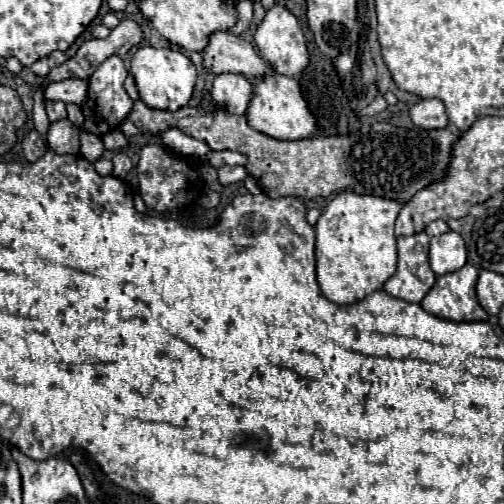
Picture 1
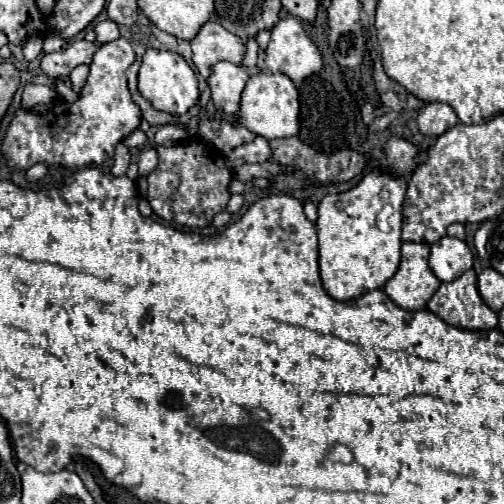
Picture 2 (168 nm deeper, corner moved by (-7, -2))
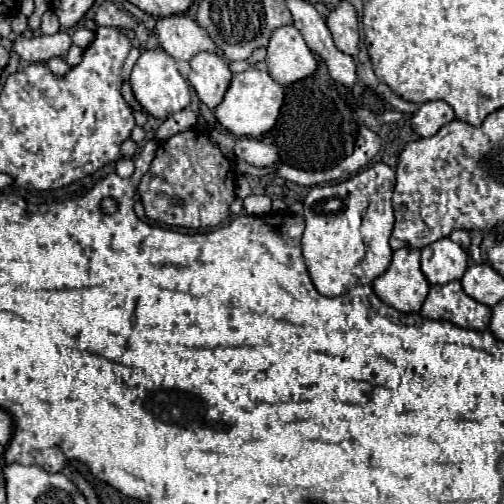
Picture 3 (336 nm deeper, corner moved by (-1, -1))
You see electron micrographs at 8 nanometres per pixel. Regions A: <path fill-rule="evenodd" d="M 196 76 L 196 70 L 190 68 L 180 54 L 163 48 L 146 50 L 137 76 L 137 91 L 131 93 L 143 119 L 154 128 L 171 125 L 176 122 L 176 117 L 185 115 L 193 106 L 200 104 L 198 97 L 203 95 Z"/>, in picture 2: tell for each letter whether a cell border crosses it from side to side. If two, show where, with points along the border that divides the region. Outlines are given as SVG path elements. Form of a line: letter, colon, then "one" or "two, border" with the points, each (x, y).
A: two, border (137, 91), (154, 107), (175, 117)

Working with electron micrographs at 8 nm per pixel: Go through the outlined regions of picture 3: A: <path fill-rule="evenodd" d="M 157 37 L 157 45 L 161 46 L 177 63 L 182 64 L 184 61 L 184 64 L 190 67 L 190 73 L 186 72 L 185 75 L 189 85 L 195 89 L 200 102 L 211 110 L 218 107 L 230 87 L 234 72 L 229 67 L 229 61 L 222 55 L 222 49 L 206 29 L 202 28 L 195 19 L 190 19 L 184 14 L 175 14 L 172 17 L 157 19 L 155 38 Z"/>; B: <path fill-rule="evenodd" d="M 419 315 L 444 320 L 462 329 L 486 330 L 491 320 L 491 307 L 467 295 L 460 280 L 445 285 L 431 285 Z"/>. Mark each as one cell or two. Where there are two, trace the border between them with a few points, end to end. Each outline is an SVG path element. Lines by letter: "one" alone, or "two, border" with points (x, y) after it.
A: two, border (221, 55), (202, 51), (195, 54), (186, 63)
B: one

